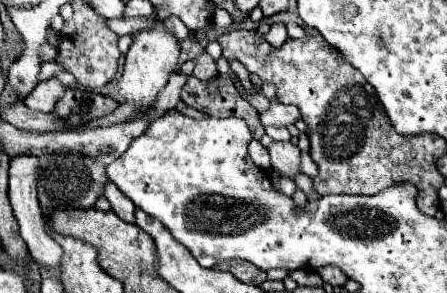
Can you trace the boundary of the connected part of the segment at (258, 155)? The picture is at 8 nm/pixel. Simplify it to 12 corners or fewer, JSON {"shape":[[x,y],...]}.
{"shape":[[260,140],[250,142],[250,156],[262,170],[270,170],[268,150]]}

